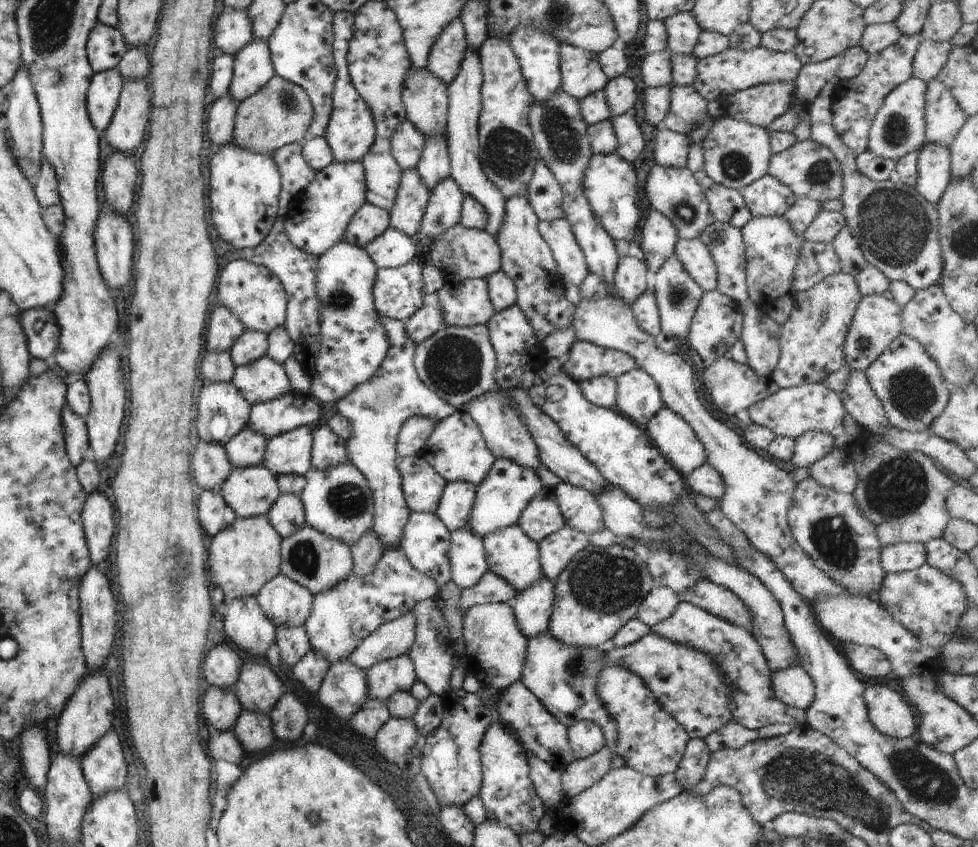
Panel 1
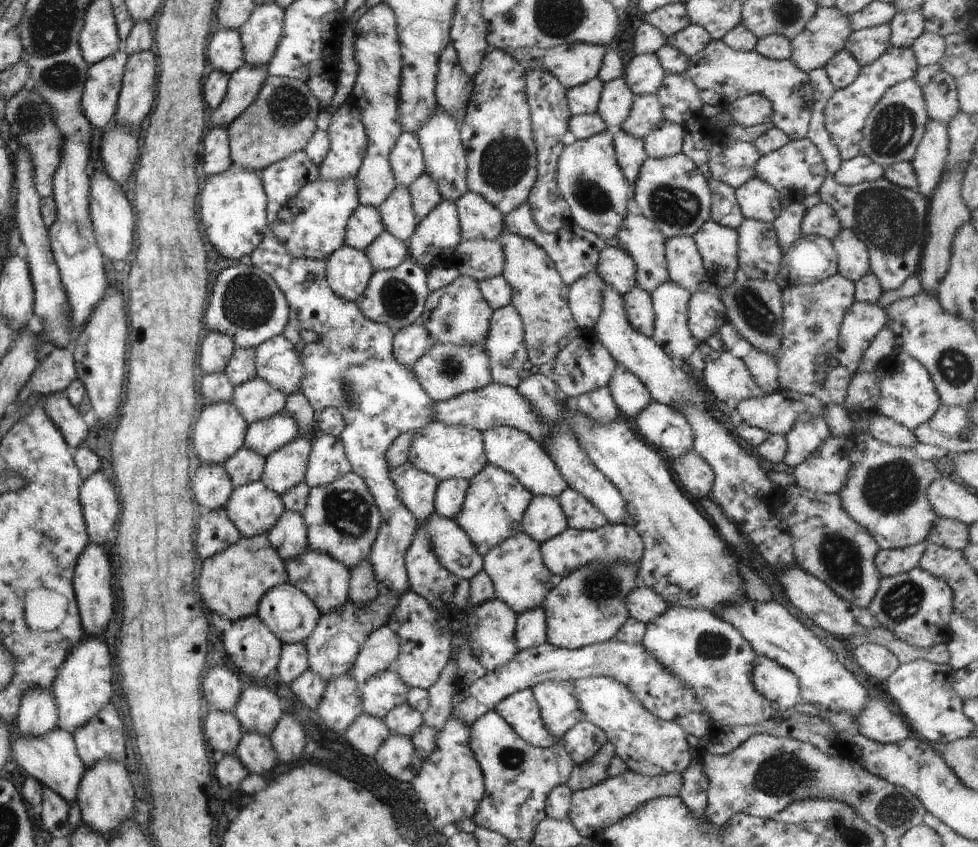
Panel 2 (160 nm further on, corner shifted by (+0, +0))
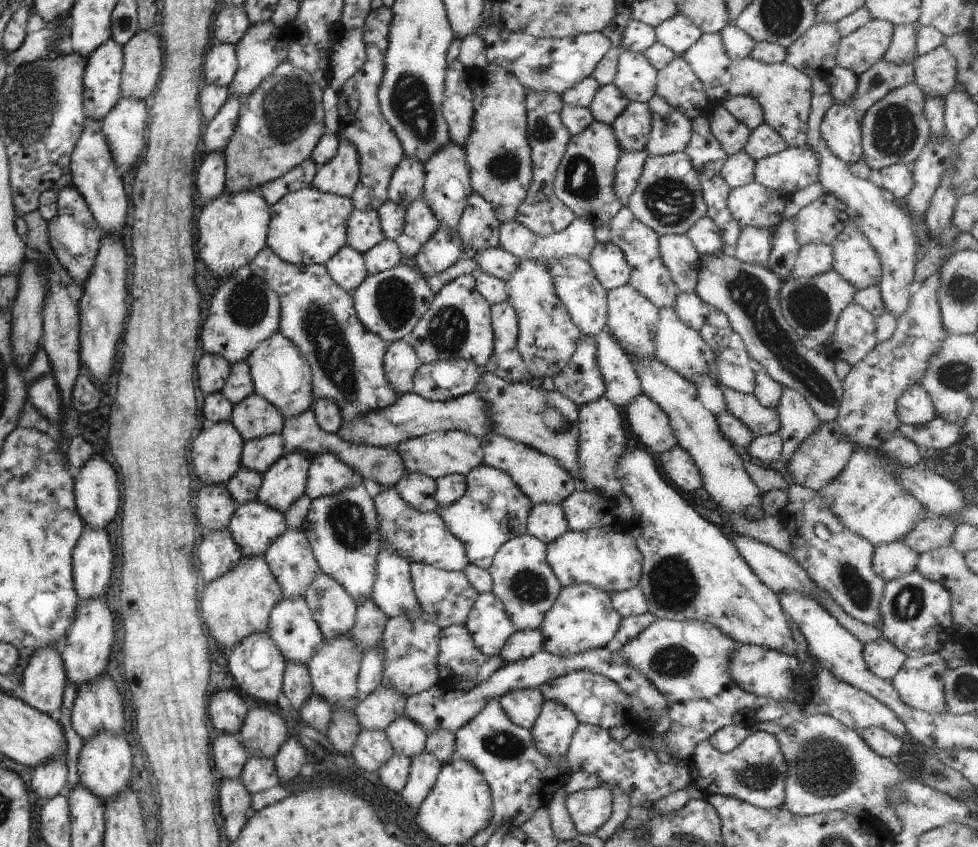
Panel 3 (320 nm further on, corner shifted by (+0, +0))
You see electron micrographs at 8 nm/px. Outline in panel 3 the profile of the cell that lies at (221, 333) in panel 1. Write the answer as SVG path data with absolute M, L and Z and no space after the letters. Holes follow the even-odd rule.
M205 354L197 364L197 386L205 396L219 393L230 371L230 365L218 356Z

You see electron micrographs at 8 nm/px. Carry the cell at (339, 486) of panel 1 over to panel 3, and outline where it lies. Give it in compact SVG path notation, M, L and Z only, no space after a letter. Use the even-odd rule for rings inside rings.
M363 485L312 500L299 531L306 536L321 573L335 580L356 606L370 598L381 540L377 532L374 502Z

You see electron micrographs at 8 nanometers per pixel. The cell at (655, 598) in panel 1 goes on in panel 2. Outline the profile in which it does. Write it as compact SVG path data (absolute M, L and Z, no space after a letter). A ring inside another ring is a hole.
M642 586L633 588L633 592L627 592L623 604L628 617L643 624L651 622L655 616L661 616L668 609L667 604L653 590Z

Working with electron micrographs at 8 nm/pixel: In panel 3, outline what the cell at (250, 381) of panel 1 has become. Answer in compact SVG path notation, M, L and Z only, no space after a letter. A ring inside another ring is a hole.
M255 393L232 406L229 421L242 441L279 435L284 422L280 412Z

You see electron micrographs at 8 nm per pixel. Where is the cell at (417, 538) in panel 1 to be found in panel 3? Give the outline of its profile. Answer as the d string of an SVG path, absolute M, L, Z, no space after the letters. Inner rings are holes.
M411 563L409 576L418 605L440 629L466 623L478 592L472 588L461 571L442 571L423 563Z

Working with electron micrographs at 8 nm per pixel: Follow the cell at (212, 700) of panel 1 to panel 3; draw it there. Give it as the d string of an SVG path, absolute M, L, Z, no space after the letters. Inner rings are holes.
M221 734L215 738L211 744L211 758L221 780L240 778L243 765L248 761L248 752L235 735Z

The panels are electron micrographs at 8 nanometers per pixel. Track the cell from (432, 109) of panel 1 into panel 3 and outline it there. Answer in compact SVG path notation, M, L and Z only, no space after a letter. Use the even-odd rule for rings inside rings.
M448 141L441 150L431 155L422 167L425 178L420 197L434 214L438 226L455 233L459 217L466 204L466 198L472 192L464 150Z

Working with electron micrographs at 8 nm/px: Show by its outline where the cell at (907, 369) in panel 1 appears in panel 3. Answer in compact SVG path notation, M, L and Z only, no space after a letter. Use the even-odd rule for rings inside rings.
M915 384L903 390L901 396L897 398L895 416L900 425L919 427L936 418L936 413L925 390L919 384Z

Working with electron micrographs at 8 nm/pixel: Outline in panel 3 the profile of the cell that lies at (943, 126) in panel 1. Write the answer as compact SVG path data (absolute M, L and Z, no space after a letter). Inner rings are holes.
M944 45L925 56L916 56L912 64L914 84L924 96L939 96L944 100L945 94L953 90L956 82L955 60L951 60L951 54Z

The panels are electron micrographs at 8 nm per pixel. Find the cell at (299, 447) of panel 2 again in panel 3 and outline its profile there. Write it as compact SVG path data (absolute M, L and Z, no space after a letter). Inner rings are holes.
M301 451L279 457L262 475L256 500L284 513L299 497L305 495L309 462Z

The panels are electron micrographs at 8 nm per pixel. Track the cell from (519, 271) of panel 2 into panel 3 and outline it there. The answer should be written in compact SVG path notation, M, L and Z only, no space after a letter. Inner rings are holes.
M527 259L519 261L515 272L505 283L505 290L506 299L516 314L516 349L523 366L531 378L553 378L559 371L562 372L562 368L572 358L582 334L572 323L566 308L555 296L551 277L544 264Z

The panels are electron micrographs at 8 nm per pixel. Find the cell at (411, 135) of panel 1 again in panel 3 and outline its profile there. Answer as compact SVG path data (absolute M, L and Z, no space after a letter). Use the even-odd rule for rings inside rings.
M404 156L391 175L388 184L388 200L401 205L405 210L421 196L424 178L421 164Z

